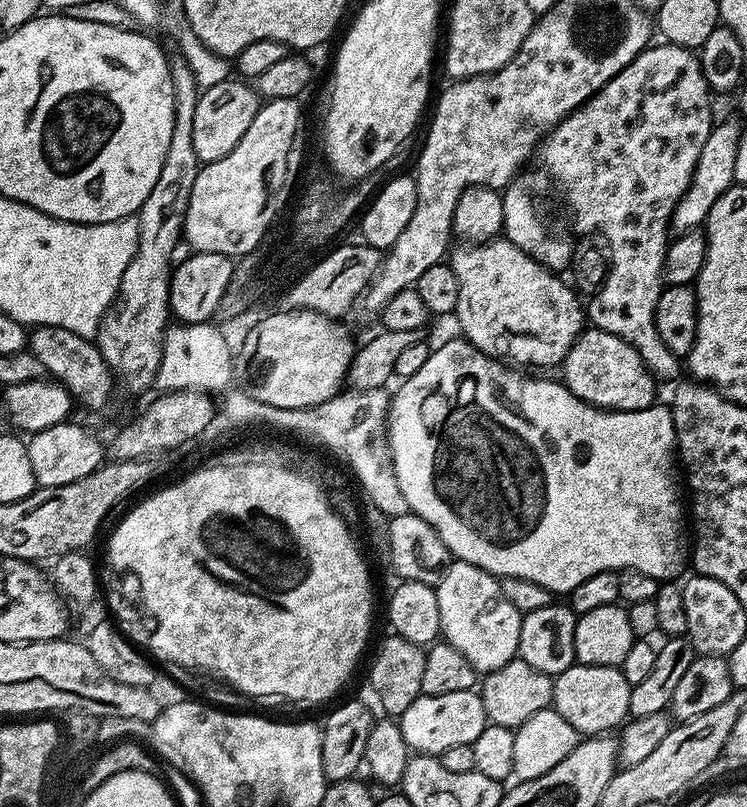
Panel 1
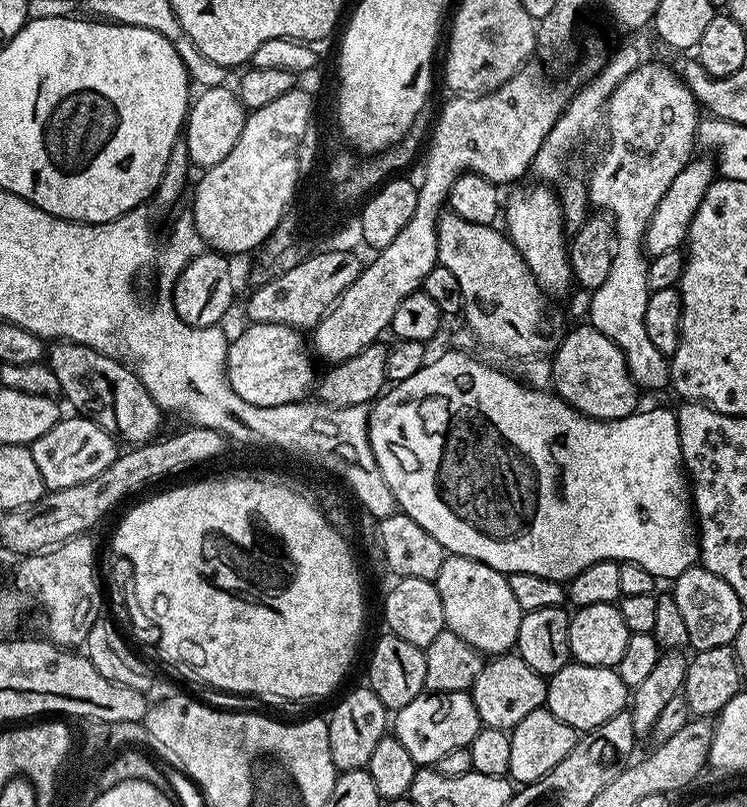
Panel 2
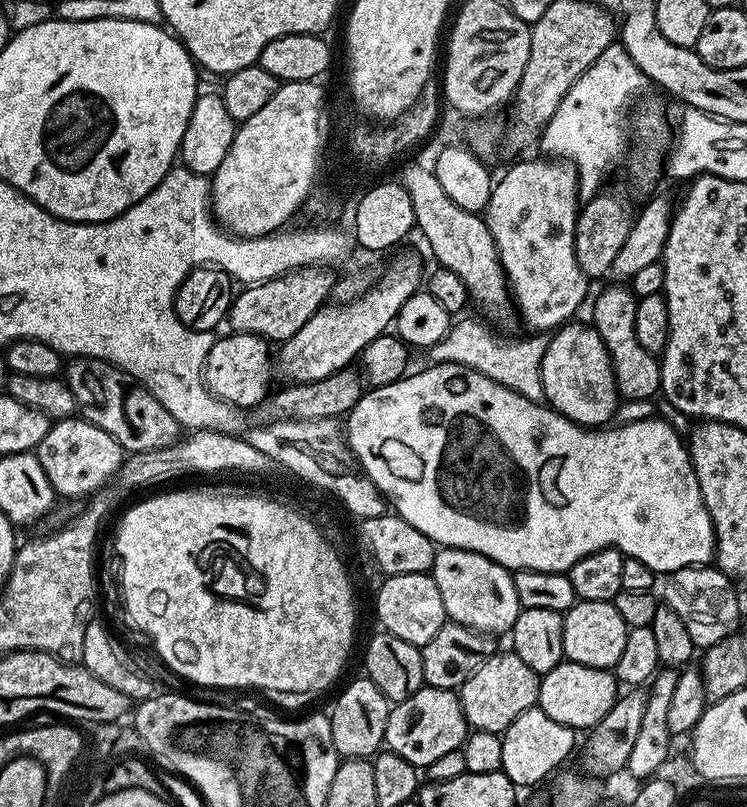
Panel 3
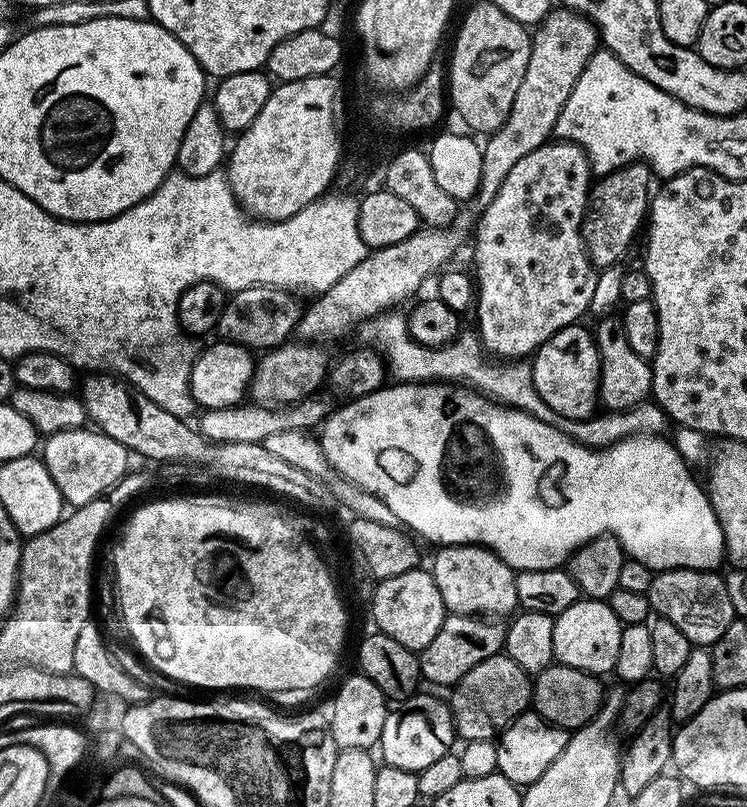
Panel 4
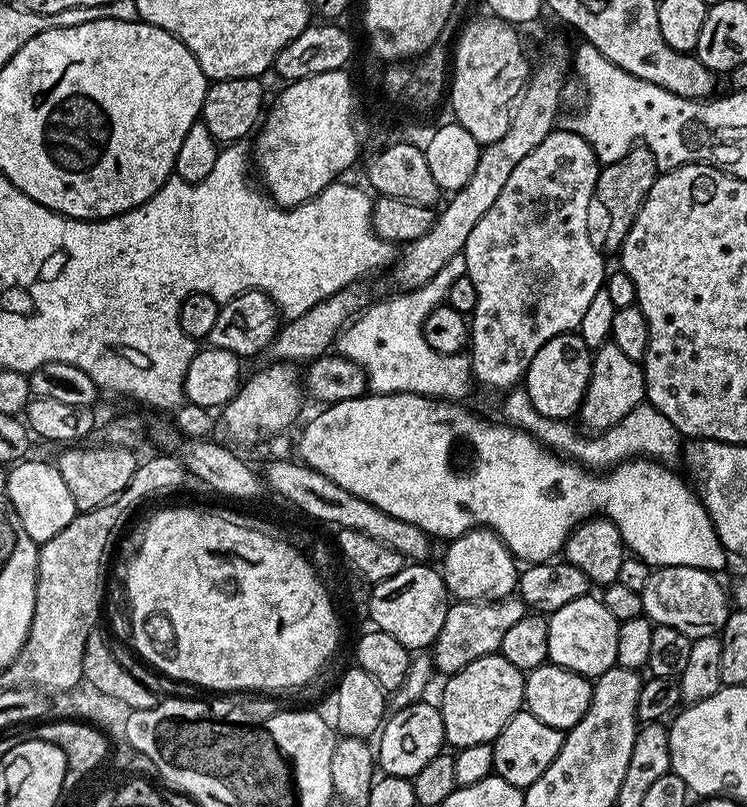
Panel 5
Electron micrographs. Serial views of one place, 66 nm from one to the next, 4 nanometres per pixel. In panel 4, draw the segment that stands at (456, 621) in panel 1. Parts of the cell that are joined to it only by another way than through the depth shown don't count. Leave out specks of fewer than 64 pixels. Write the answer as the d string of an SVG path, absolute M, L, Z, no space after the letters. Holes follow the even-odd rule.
M444 546L437 552L440 553L433 558L430 571L449 613L504 618L517 611L516 572L507 562L498 559L495 552L479 546Z

